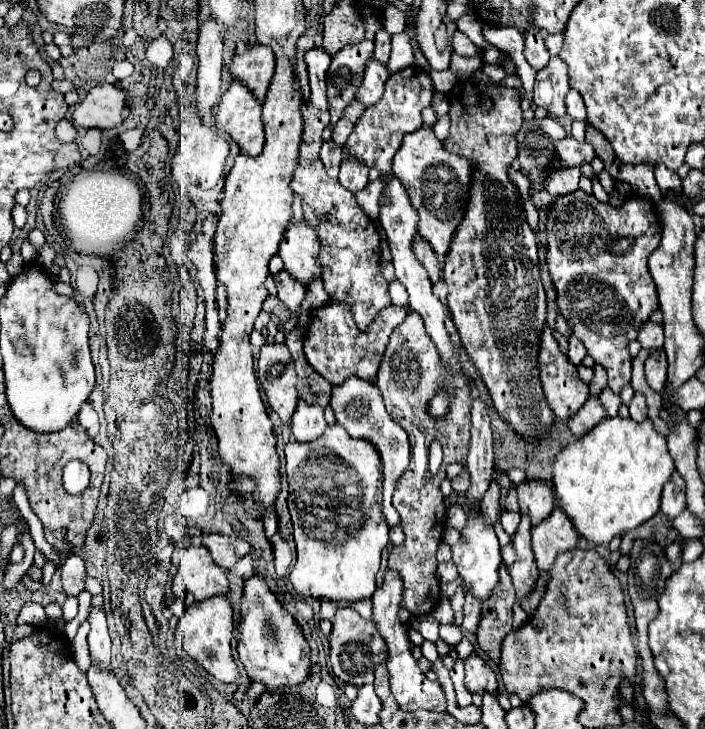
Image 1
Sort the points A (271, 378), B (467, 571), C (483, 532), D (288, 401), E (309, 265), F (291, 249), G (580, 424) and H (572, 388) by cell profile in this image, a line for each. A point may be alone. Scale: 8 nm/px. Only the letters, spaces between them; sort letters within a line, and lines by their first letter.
A D
B C
E F
G
H

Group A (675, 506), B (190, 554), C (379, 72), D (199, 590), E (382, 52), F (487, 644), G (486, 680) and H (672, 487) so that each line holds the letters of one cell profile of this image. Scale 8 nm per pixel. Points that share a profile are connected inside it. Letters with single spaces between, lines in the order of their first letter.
A H
B D
C
E
F
G

